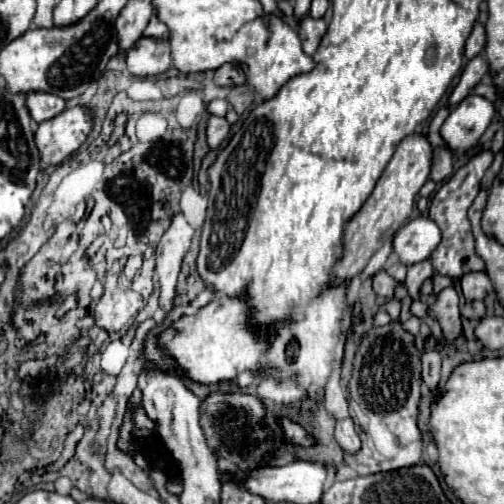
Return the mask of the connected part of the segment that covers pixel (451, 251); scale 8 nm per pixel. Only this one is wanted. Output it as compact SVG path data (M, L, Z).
M491 151L477 153L467 165L463 165L449 181L445 181L441 185L441 189L435 193L435 197L429 205L429 217L441 227L441 235L443 235L441 247L437 247L437 251L433 251L433 255L431 255L433 269L439 275L459 279L459 277L463 277L465 273L471 273L471 271L485 271L485 263L475 253L475 239L473 239L473 233L471 233L471 223L467 219L467 211L469 211L471 203L475 201L475 197L479 193L481 177L485 175L491 161L493 161Z

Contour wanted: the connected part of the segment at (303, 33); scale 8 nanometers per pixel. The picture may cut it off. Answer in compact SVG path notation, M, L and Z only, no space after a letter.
M309 15L303 17L299 23L299 37L303 43L303 51L307 55L313 55L325 33L327 33L327 23L323 19L313 19Z

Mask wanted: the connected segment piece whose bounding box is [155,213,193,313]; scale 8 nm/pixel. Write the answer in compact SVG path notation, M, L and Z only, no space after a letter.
M181 213L173 215L171 227L165 231L161 237L155 257L157 257L157 277L161 283L161 295L159 295L159 305L167 313L171 309L171 301L175 297L175 285L177 285L177 275L181 269L181 261L185 253L189 251L193 237L193 227L185 221Z

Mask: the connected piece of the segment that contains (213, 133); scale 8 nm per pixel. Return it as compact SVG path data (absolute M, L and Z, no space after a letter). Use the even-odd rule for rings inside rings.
M211 115L211 117L207 119L207 129L205 129L205 133L207 133L207 143L209 143L209 147L211 147L211 149L217 149L217 147L223 143L223 139L229 135L229 123L227 123L227 119L225 119L225 117L215 117L215 115Z

